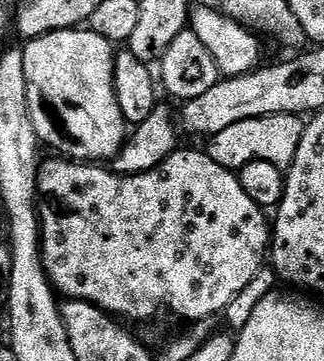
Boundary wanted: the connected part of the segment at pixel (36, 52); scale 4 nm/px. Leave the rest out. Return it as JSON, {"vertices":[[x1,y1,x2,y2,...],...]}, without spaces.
{"vertices":[[76,27,32,37,22,46,25,55,25,87,29,87,29,115,40,142,56,154,76,161,103,163,123,148,129,126,115,90,116,46,90,27]]}

